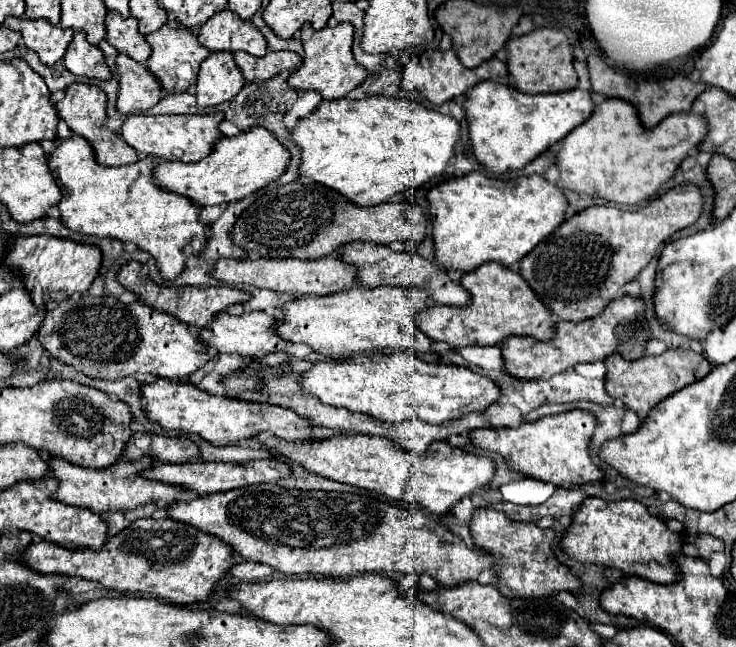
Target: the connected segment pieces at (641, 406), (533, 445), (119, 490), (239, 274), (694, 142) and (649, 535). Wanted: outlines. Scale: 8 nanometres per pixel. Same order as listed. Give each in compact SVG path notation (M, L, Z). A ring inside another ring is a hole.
M671 348L665 350L661 356L643 356L639 360L625 360L619 354L613 354L611 358L605 360L605 366L607 366L605 374L607 394L615 400L621 400L629 410L633 410L639 416L639 420L643 420L647 412L663 398L705 378L711 370L703 354L697 354L689 348Z
M583 410L545 416L535 422L525 422L519 428L479 428L469 432L471 446L497 452L505 458L513 472L521 472L533 480L551 482L555 486L585 484L603 478L603 472L589 456L589 442L595 430L595 418Z
M51 456L47 460L49 470L53 472L53 476L59 480L59 488L55 494L51 494L53 500L59 500L63 504L71 504L71 506L81 506L81 508L89 508L95 514L101 514L105 510L129 510L147 502L153 502L157 498L165 498L167 502L175 502L175 496L181 492L181 488L177 486L169 486L169 484L161 484L155 480L147 480L143 476L139 476L141 470L151 468L151 458L137 458L137 460L119 460L109 468L103 470L95 470L95 468L83 468L83 466L75 466L63 458Z
M327 256L321 260L269 260L269 258L257 258L257 260L233 260L233 258L219 258L211 272L213 278L225 282L225 284L251 284L257 288L269 288L277 292L287 292L291 296L325 296L333 294L345 288L353 286L355 274L351 274L349 266L343 266L339 258ZM227 280L251 280L251 282L227 282Z
M607 98L595 106L587 122L579 124L563 138L555 158L555 166L559 168L557 186L617 204L651 200L675 174L683 158L699 146L705 134L707 122L701 114L671 114L653 130L645 130L637 118L637 110L629 102Z
M585 498L581 508L571 516L573 522L559 542L561 550L577 562L619 568L623 574L639 576L651 582L669 584L677 580L673 554L681 550L683 536L665 528L661 518L651 516L637 500L603 500Z

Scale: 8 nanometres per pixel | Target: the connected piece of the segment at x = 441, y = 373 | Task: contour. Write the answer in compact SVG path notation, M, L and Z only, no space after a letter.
M359 354L351 360L329 360L329 362L315 362L315 366L301 376L303 390L315 394L323 404L347 408L351 412L363 412L369 416L375 416L385 422L403 422L409 418L417 418L421 422L429 424L443 424L453 418L461 418L469 412L485 412L491 404L495 404L501 396L499 386L485 376L475 374L473 370L465 366L447 366L447 364L427 364L423 360L417 360L409 354L373 354L365 356Z

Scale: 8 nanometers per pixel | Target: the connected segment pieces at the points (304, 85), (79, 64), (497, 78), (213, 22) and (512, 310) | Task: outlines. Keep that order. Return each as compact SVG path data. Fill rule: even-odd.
M341 22L333 28L325 26L323 30L313 30L311 24L305 24L301 28L301 42L305 48L305 58L303 64L291 74L289 86L295 90L317 90L325 100L337 100L349 94L355 86L359 86L367 70L355 62L353 52L351 52L351 42L353 42L353 26L349 22Z
M75 32L73 42L69 44L63 56L63 64L75 76L87 76L87 78L99 78L99 80L111 78L103 52L97 46L91 46L83 32Z
M425 50L421 56L413 56L401 71L401 88L407 92L415 90L419 96L429 100L431 104L441 106L443 102L451 100L453 96L467 94L475 84L479 84L483 80L493 80L493 82L501 82L501 84L507 82L507 66L505 66L505 62L501 62L497 58L491 58L491 60L483 62L481 66L471 68L471 70L455 60L457 60L457 54L453 50L445 50L445 52Z
M223 10L209 18L199 30L199 42L211 52L243 50L257 58L267 52L263 34L251 22L241 20L231 10Z
M487 262L477 270L463 274L461 286L471 294L467 306L435 304L427 306L427 310L423 308L415 316L417 328L433 342L445 342L459 350L465 346L495 346L509 336L531 336L543 342L551 338L553 314L549 314L547 306L531 294L527 282L523 282L517 272L497 266L497 262Z

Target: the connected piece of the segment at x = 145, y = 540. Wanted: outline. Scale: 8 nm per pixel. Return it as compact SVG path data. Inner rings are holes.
M143 518L115 536L109 536L103 550L67 550L49 542L29 544L19 552L19 562L39 574L79 576L99 582L107 590L137 592L169 604L205 602L215 584L235 564L231 548L219 538L175 520Z

